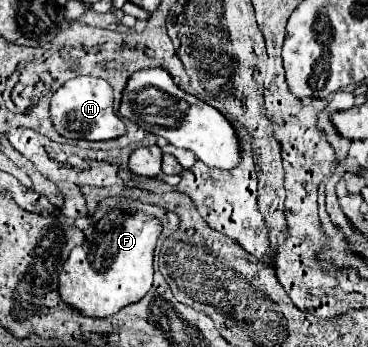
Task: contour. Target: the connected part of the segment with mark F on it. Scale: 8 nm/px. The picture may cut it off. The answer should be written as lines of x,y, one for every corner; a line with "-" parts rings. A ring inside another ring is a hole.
109,209
107,215
97,221
93,241
75,247
65,261
59,275
61,299
91,317
111,317
121,307
137,303
151,289
153,255
161,233
163,223
157,217
149,217
143,211
127,213

